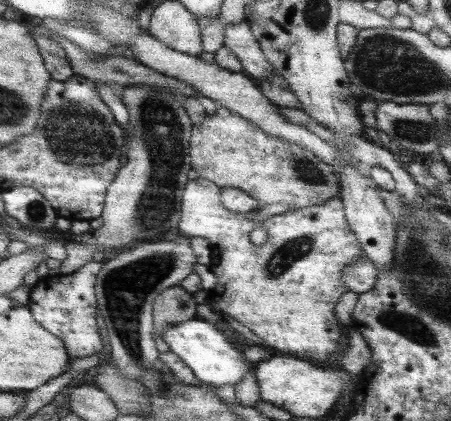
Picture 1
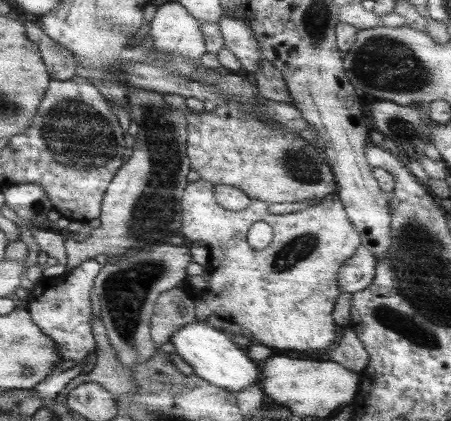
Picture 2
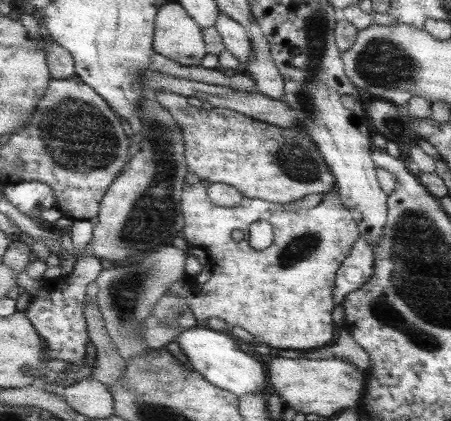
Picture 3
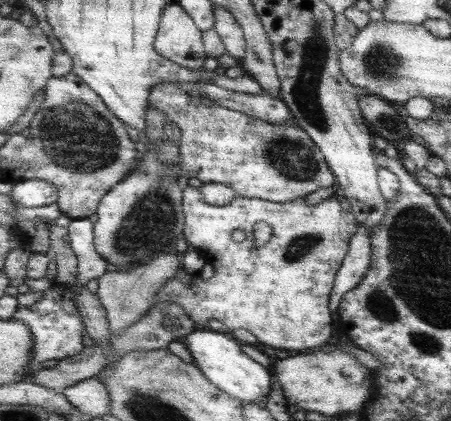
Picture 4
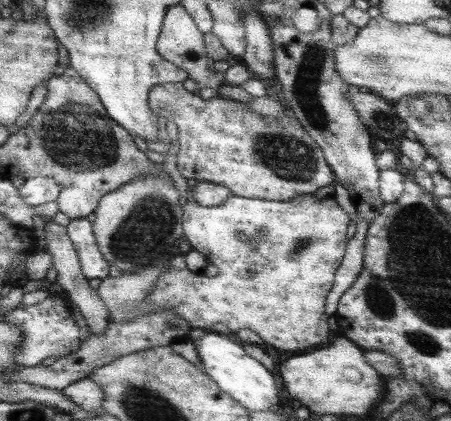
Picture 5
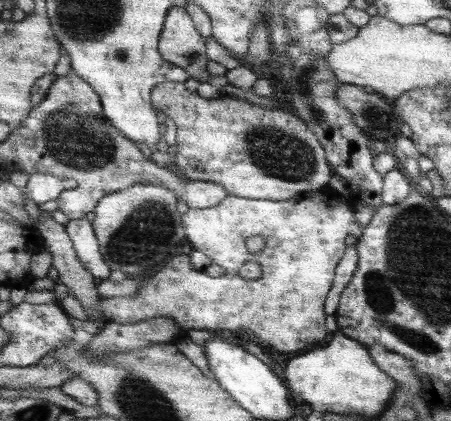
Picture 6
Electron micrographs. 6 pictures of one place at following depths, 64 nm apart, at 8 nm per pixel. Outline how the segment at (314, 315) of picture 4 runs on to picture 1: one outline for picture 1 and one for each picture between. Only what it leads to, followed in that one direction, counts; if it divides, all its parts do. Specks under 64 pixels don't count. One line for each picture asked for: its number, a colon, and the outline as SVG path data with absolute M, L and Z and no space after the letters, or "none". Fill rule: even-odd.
1: M191 180L187 184L185 196L183 196L183 218L179 224L179 236L181 238L205 238L211 246L211 250L219 252L219 264L215 266L213 274L217 278L217 284L213 292L209 292L209 306L213 312L223 312L225 316L237 320L239 324L247 326L259 340L263 340L265 346L291 354L291 356L303 356L303 360L311 360L313 364L327 364L327 358L337 352L339 336L341 336L341 324L333 316L333 306L337 298L347 292L345 286L339 282L339 274L343 268L351 266L357 256L361 254L361 246L351 232L349 224L345 222L345 212L339 196L331 198L329 202L321 206L307 206L301 210L291 210L279 216L271 216L267 220L259 218L261 206L255 202L255 208L247 214L233 214L231 210L225 210L221 204L223 188L209 180ZM257 226L265 226L267 240L261 246L253 246L249 242L249 232Z
2: M199 180L187 186L187 192L183 196L183 228L181 236L187 244L205 242L205 246L211 252L211 258L219 266L209 266L209 284L205 290L197 292L191 290L189 284L181 284L179 290L185 290L193 300L197 308L199 320L207 322L211 316L223 316L223 320L229 320L231 324L237 324L251 332L253 340L257 340L263 346L289 350L289 352L305 352L305 354L319 354L325 352L333 340L335 340L335 326L331 318L331 308L337 298L337 284L335 274L339 266L353 256L353 252L359 248L361 240L353 224L347 220L343 206L337 200L337 194L327 194L317 206L291 212L291 214L269 214L269 206L259 200L249 200L249 204L239 210L223 210L219 202L215 200L215 188L213 184ZM255 222L267 222L273 228L273 240L267 248L255 250L245 242L245 234L249 232L249 226Z
3: M201 182L199 186L187 186L187 188L185 188L185 192L183 192L183 216L185 216L187 224L185 224L185 230L181 232L181 236L189 242L189 248L201 248L203 252L207 252L209 264L211 264L211 270L213 270L213 276L211 276L209 282L195 286L195 284L193 284L193 278L191 278L189 274L185 274L175 286L169 288L169 292L167 292L165 296L179 296L179 298L187 300L187 302L189 302L189 308L195 312L195 316L197 316L197 320L199 320L199 326L203 326L203 328L207 328L207 320L219 318L219 320L223 320L229 328L231 328L231 326L243 328L243 330L247 330L257 342L267 344L267 346L271 346L271 348L279 348L279 350L313 350L313 348L325 346L325 344L333 338L333 324L331 324L331 308L333 308L333 302L331 302L331 286L333 286L333 276L335 276L337 268L341 266L341 262L347 258L347 254L349 254L353 242L359 238L357 224L353 222L351 214L349 214L349 212L341 206L341 202L339 202L339 192L337 192L337 190L327 192L327 194L323 196L323 202L319 202L317 206L307 208L307 210L297 208L295 202L293 202L293 204L285 204L285 206L279 206L279 204L271 204L271 202L265 202L265 200L247 200L247 198L241 200L241 204L237 204L235 208L221 208L221 206L215 206L209 198L211 198L211 196L209 196L209 184L207 184L207 182ZM253 222L269 222L269 224L273 226L273 242L271 242L265 250L255 250L255 248L251 248L249 242L247 242L247 228L249 228ZM233 230L241 230L245 236L243 236L239 242L235 242L235 240L231 240L231 232L233 232Z

